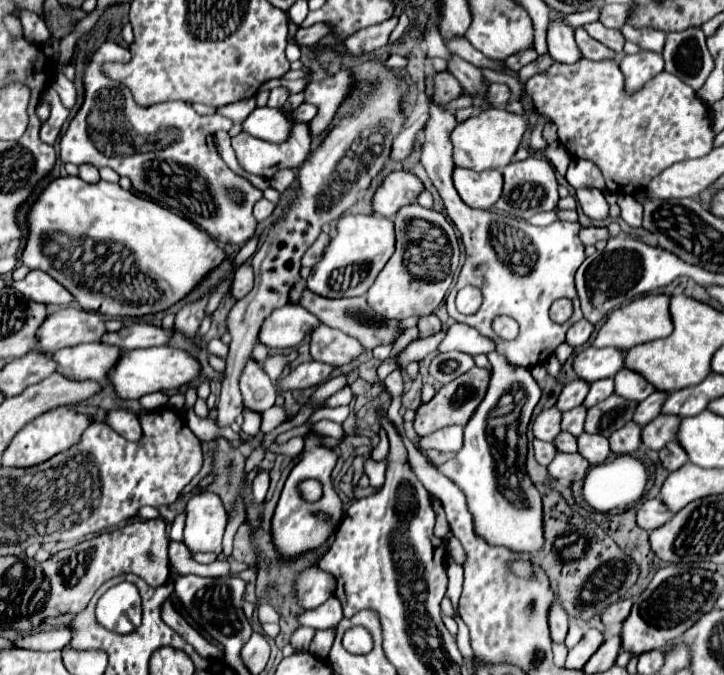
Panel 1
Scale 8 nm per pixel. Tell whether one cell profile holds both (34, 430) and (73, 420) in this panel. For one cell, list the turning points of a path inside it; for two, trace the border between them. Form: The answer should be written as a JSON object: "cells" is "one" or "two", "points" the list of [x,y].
{"cells":"one","points":[[55,437]]}

